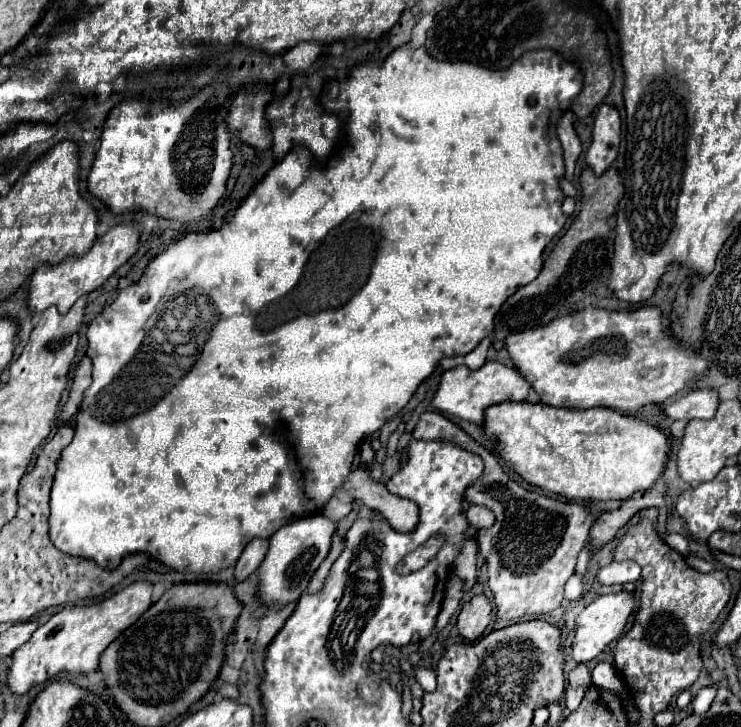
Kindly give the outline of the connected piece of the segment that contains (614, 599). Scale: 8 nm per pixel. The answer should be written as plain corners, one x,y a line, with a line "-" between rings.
618,592
618,594
604,594
596,598
592,604
584,608
584,612
576,620
576,638
572,644
572,658
576,662
588,662
596,658
610,642
618,640
626,628
626,622
634,608
634,594
632,592

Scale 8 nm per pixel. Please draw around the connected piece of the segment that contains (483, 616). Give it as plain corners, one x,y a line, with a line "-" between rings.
484,594
474,596
470,602
462,606
462,612
458,616
458,632
466,640
476,640
484,634
484,630
490,624
492,616
492,606

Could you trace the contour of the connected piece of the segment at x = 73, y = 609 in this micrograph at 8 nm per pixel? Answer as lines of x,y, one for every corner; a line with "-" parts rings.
138,580
116,592
114,596
88,604
66,606
44,622
32,638
12,654
8,686
14,694
28,692
34,684
56,678
60,672
88,672
98,668
98,658
110,642
114,642
128,626
132,626
152,606
152,584

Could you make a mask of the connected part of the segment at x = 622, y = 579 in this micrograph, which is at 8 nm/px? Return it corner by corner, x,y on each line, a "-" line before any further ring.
612,560
598,572
600,584
626,584
626,582
636,582
638,578
640,578
640,566
634,560
624,560
624,562

